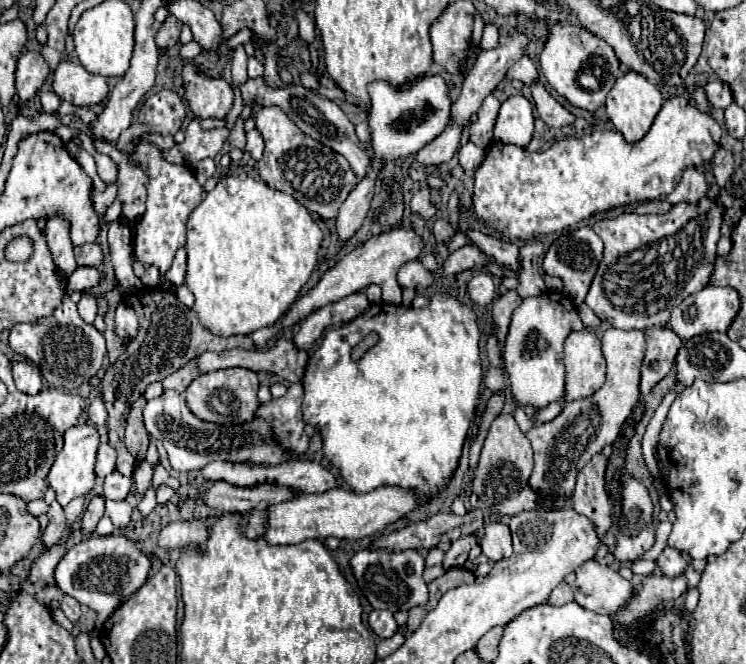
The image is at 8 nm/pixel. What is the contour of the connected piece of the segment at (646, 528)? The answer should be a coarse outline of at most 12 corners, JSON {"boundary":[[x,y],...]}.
{"boundary":[[623,476],[623,514],[611,554],[635,562],[655,542],[647,488]]}

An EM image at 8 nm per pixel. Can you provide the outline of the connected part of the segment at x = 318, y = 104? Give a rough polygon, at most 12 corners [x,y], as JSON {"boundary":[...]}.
{"boundary":[[289,84],[241,86],[245,104],[279,106],[307,136],[345,156],[359,180],[371,156],[335,102]]}

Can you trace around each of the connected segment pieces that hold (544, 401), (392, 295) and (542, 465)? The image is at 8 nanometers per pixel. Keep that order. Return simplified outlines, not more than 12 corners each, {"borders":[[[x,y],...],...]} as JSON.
{"borders":[[[561,292],[515,308],[503,358],[515,400],[565,396],[563,342],[583,330]],[[413,224],[341,256],[283,320],[381,286],[401,304],[397,270],[425,246]],[[609,328],[605,384],[527,438],[551,508],[639,400],[643,330]]]}

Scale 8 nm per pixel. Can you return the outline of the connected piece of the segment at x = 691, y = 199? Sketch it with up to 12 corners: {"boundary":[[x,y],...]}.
{"boundary":[[687,168],[667,196],[671,204],[697,204],[709,186],[699,168]]}

